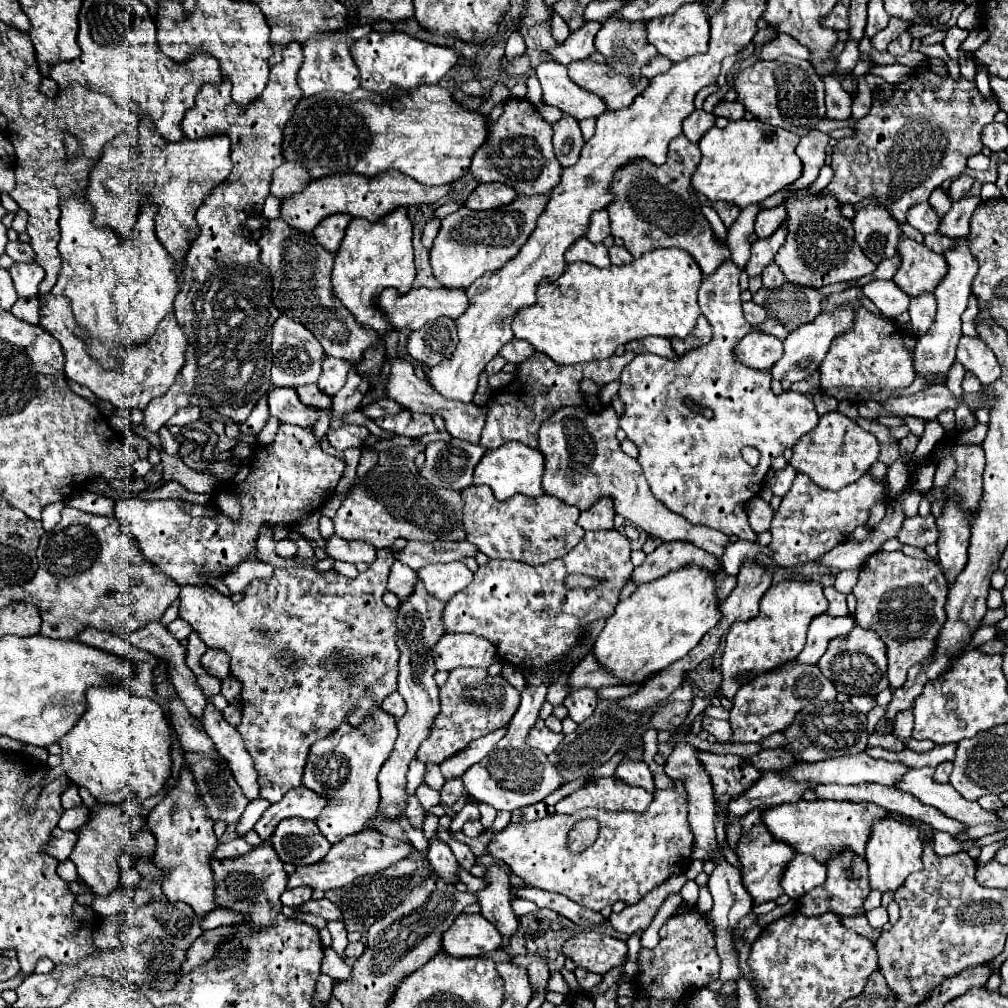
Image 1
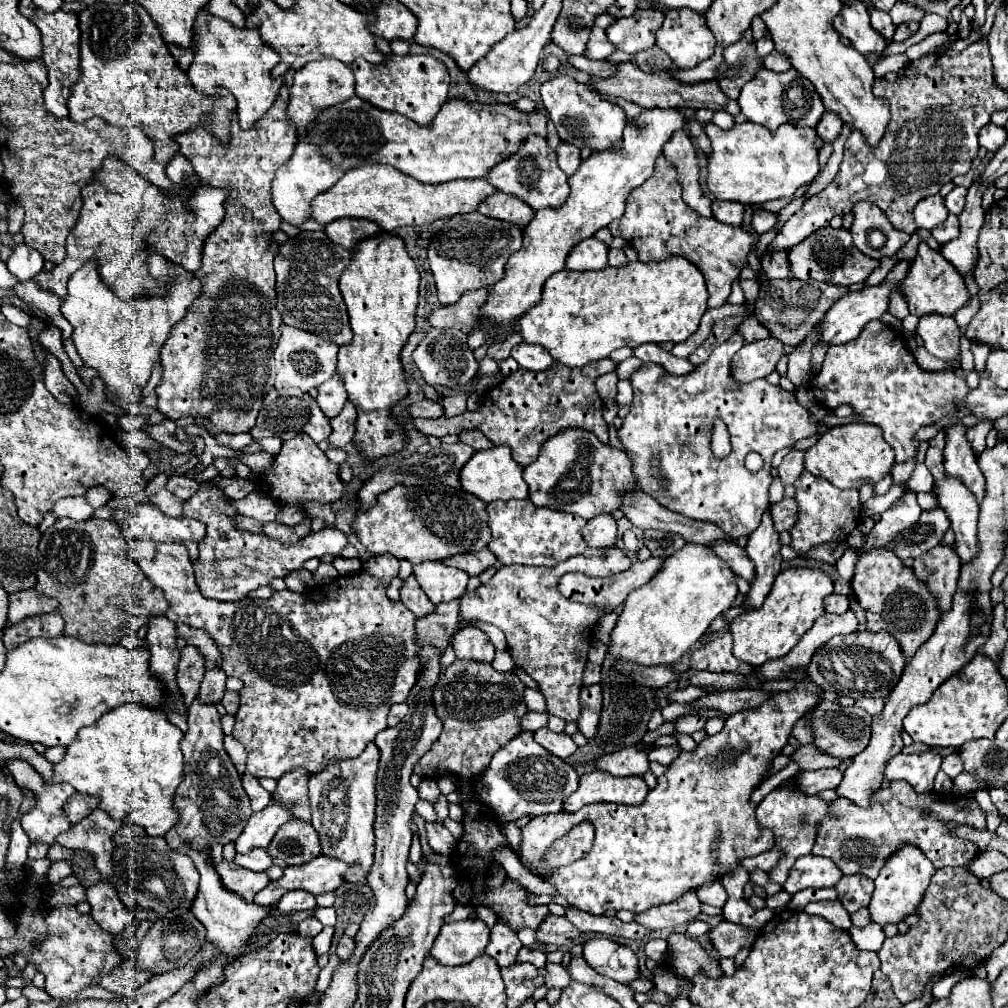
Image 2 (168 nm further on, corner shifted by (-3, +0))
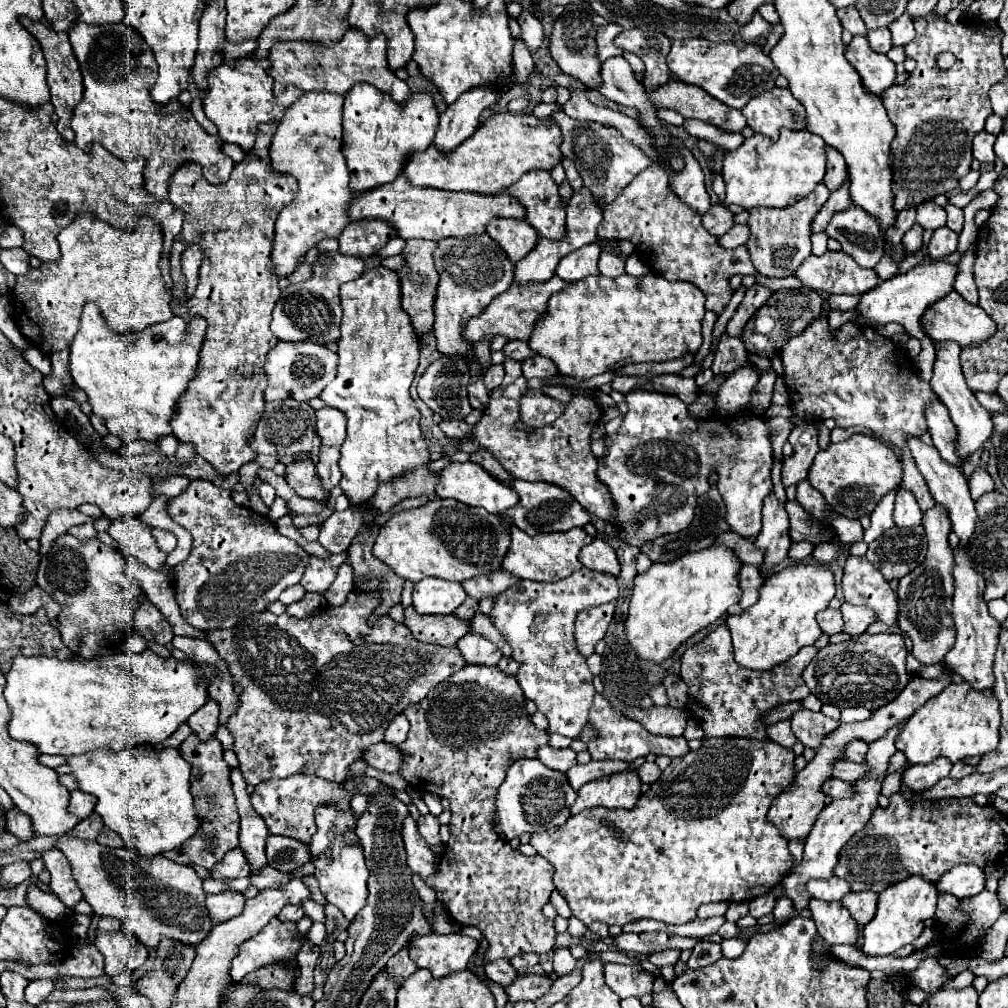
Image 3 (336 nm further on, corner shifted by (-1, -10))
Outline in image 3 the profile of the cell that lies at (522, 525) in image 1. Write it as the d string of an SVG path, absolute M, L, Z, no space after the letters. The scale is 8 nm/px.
M506 520L504 524L510 528L512 534L512 544L510 552L506 554L506 560L502 562L502 570L524 578L524 580L534 580L534 582L558 582L572 572L580 570L582 564L578 562L578 554L582 546L590 544L594 538L588 536L582 528L572 528L568 532L552 532L552 534L538 534L538 536L528 536L526 532L510 526Z

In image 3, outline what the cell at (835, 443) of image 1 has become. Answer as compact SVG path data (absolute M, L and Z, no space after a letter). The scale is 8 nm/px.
M856 434L844 442L830 444L826 450L818 452L812 462L808 482L818 492L822 492L824 500L834 508L836 514L846 516L850 520L860 520L862 516L872 514L882 496L900 486L902 464L896 454L876 438Z

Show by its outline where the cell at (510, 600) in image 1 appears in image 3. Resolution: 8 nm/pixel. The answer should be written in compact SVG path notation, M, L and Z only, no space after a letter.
M582 568L566 580L550 584L520 580L494 602L490 620L512 646L512 658L520 664L516 674L520 688L548 718L548 732L578 738L578 732L588 722L588 710L596 690L592 686L594 676L586 666L586 658L578 656L574 644L574 620L578 612L590 606L614 602L616 598L616 578Z

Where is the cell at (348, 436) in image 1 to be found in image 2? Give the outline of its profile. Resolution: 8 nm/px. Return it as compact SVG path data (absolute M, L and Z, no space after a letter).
M284 388L284 390L270 390L264 398L264 404L260 408L258 414L258 422L254 426L254 430L250 430L250 434L254 436L254 440L258 438L266 438L266 436L284 436L288 432L306 432L316 444L326 442L332 434L332 426L328 416L320 410L320 406L316 404L316 400L296 388Z

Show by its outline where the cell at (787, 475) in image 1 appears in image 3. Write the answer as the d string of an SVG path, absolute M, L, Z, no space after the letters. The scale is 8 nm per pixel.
M804 424L804 426L792 430L788 442L792 444L794 452L792 452L792 456L784 458L782 484L786 488L806 480L812 460L818 452L818 432L816 432L814 424Z

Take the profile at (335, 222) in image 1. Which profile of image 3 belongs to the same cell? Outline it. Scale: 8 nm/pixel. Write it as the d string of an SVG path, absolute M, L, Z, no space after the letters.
M358 220L350 222L340 234L340 252L350 256L368 258L376 254L390 238L396 236L394 226L384 220Z

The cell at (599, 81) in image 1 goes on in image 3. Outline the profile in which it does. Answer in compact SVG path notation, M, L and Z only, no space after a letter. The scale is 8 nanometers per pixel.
M680 80L666 82L664 86L650 92L650 100L654 100L658 108L672 108L684 118L698 118L726 132L742 132L746 126L746 118L740 110L730 108L720 100L714 100L714 96L710 96L706 90L688 86Z

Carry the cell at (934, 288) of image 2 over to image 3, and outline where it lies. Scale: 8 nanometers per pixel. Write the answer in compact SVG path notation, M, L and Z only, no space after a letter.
M950 292L950 296L946 296L946 300L938 300L938 304L934 304L934 308L926 310L926 316L922 318L922 328L926 328L928 336L932 340L952 340L956 344L960 344L960 348L966 346L980 346L982 342L986 342L988 338L992 338L996 334L996 324L994 320L980 308L980 306L972 306L968 304L958 292Z

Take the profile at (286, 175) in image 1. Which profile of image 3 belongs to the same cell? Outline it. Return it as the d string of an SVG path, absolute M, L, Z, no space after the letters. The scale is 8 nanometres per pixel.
M304 92L284 114L270 144L270 166L278 174L290 174L298 180L298 196L276 220L272 248L272 274L286 278L298 270L298 264L310 248L324 238L338 238L350 224L348 206L352 200L348 168L342 156L342 100L328 92Z

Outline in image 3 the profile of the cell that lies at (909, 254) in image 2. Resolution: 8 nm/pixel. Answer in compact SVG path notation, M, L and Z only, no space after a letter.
M914 224L906 234L904 234L904 238L902 238L902 242L904 242L904 246L906 246L906 250L910 252L910 254L914 254L920 246L922 246L922 226L920 224Z

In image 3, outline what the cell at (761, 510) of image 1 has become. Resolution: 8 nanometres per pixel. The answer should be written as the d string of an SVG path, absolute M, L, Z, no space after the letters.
M796 500L786 502L786 512L790 516L790 538L792 538L792 542L808 540L816 546L824 544L824 542L840 542L838 534L834 532L832 526L816 520Z

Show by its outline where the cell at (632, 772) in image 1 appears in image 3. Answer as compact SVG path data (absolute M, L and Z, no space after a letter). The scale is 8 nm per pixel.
M606 760L606 762L590 762L590 764L576 764L572 766L566 776L568 776L568 782L574 790L580 790L580 786L584 786L586 782L592 782L592 780L598 780L598 778L604 778L604 776L610 776L614 772L624 772L624 770L630 770L632 764L626 764L626 762L614 762L614 760Z

